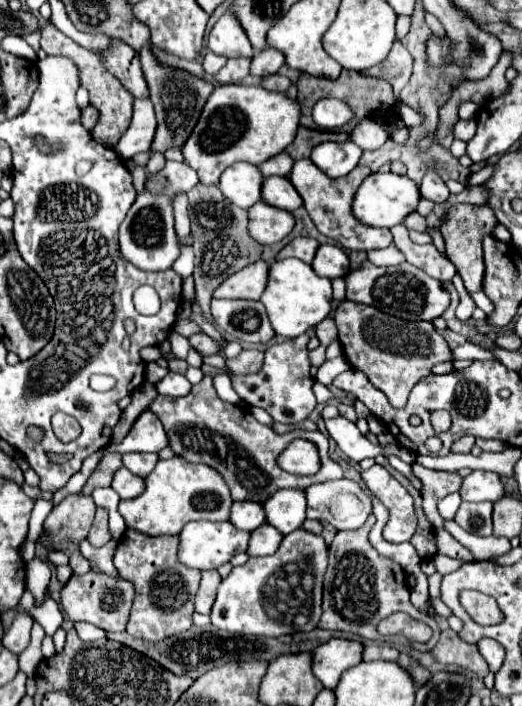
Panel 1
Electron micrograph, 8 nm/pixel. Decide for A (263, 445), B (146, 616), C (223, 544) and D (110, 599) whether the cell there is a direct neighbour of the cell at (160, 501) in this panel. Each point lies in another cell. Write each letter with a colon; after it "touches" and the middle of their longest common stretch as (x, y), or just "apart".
A: touches (212, 469)
B: touches (150, 535)
C: touches (202, 520)
D: apart

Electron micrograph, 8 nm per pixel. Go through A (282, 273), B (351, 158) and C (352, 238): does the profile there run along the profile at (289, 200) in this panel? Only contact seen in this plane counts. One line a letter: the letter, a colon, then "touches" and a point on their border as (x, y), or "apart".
A: apart
B: apart
C: touches (296, 190)

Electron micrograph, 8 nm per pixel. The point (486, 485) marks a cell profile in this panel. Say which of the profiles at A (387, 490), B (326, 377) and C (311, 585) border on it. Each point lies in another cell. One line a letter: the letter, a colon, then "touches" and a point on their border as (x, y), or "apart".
A: apart
B: apart
C: apart

